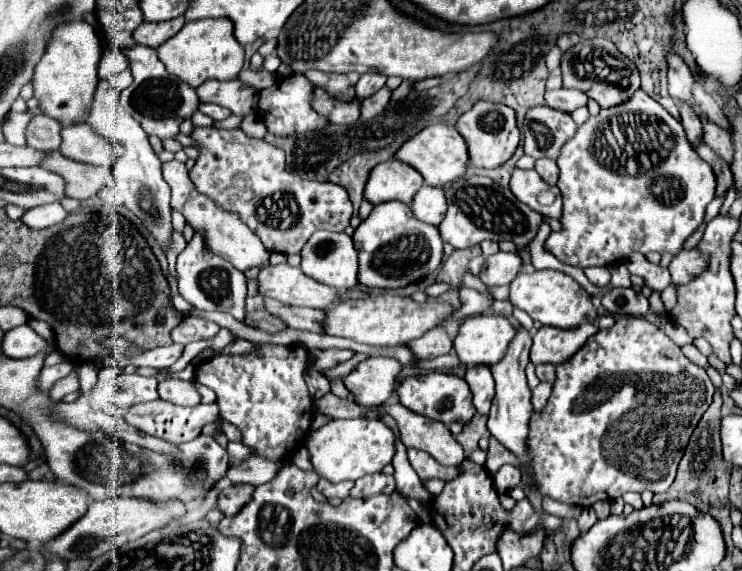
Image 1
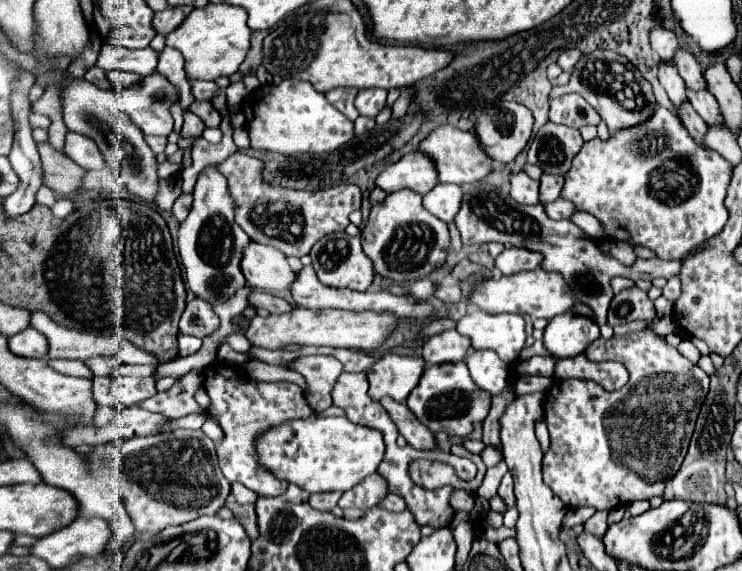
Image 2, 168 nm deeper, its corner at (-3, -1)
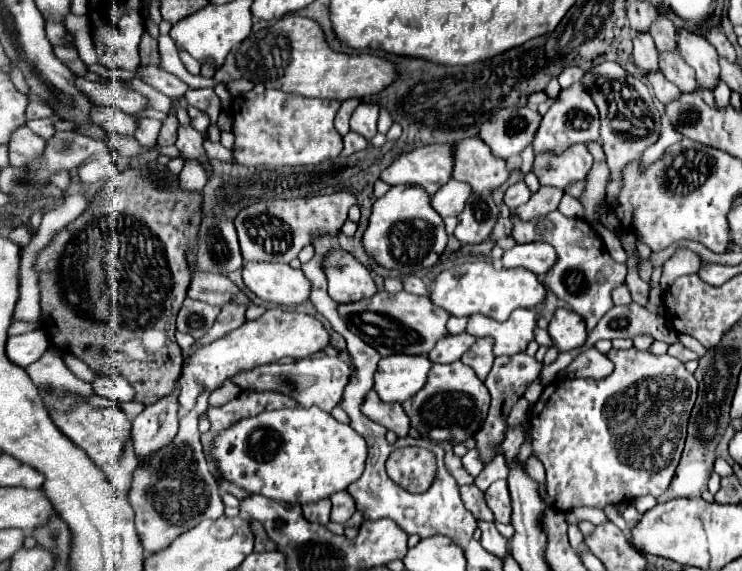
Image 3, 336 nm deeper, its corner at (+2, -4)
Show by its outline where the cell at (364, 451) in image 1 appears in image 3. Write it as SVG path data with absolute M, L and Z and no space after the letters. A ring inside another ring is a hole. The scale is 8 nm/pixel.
M313 406L309 410L271 410L245 418L215 438L215 448L211 456L215 458L219 472L229 482L245 488L251 494L263 494L267 498L291 504L309 504L329 498L339 490L345 490L363 474L363 466L367 460L367 442L363 442L363 436L357 434L349 424L341 424L331 414Z

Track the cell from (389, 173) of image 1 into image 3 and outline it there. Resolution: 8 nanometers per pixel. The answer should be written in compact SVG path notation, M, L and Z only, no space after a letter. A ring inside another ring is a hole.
M435 144L415 148L401 154L387 170L381 172L381 180L389 186L413 184L423 186L433 196L449 178L453 168L451 144Z

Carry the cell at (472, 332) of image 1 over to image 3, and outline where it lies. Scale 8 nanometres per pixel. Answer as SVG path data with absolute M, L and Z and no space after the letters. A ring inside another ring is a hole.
M515 310L505 322L495 322L487 316L475 314L469 318L467 332L475 338L493 338L495 356L513 356L517 352L525 352L527 342L533 340L535 322L537 318L531 310Z

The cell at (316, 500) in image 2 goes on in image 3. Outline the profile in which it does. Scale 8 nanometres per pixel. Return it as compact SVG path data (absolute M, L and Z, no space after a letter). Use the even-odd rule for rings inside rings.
M319 500L319 502L311 502L307 506L303 506L303 516L309 522L319 522L319 524L327 524L329 522L329 514L331 514L331 500Z

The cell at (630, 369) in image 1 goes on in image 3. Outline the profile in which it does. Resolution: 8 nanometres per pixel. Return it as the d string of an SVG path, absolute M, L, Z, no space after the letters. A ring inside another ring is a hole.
M611 348L605 356L615 364L615 370L613 370L611 376L607 376L605 380L563 378L563 380L551 382L549 386L545 386L541 398L535 402L535 406L531 410L531 420L529 422L531 422L531 436L533 436L533 454L537 454L537 458L545 466L545 490L547 490L547 496L551 500L551 506L561 510L561 512L567 512L567 510L577 508L577 506L605 508L607 504L631 502L631 500L635 500L639 496L645 496L645 494L651 494L651 496L657 498L667 490L667 486L669 486L669 482L671 482L671 478L675 474L675 468L679 464L681 452L683 452L689 414L691 414L691 408L693 408L695 398L697 398L697 380L695 380L695 376L685 370L685 364L681 360L677 360L677 358L669 356L669 354L655 356L649 350L637 350L637 348L617 350L617 348Z

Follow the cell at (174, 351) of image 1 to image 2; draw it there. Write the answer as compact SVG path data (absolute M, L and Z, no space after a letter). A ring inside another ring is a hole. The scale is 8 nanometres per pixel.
M178 335L178 343L180 343L180 357L192 355L202 347L202 339L196 339L190 335Z

